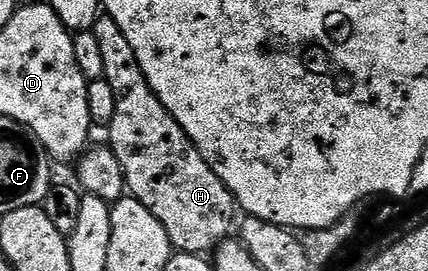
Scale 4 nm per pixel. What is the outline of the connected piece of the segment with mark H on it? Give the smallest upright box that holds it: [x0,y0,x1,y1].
[91,16,238,255]

